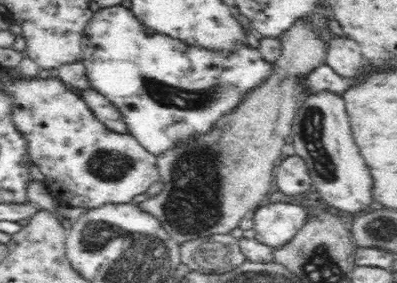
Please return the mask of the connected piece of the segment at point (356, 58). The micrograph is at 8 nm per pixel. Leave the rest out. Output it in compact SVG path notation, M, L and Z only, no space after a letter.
M334 37L327 40L326 66L343 78L353 78L365 61L354 41Z

